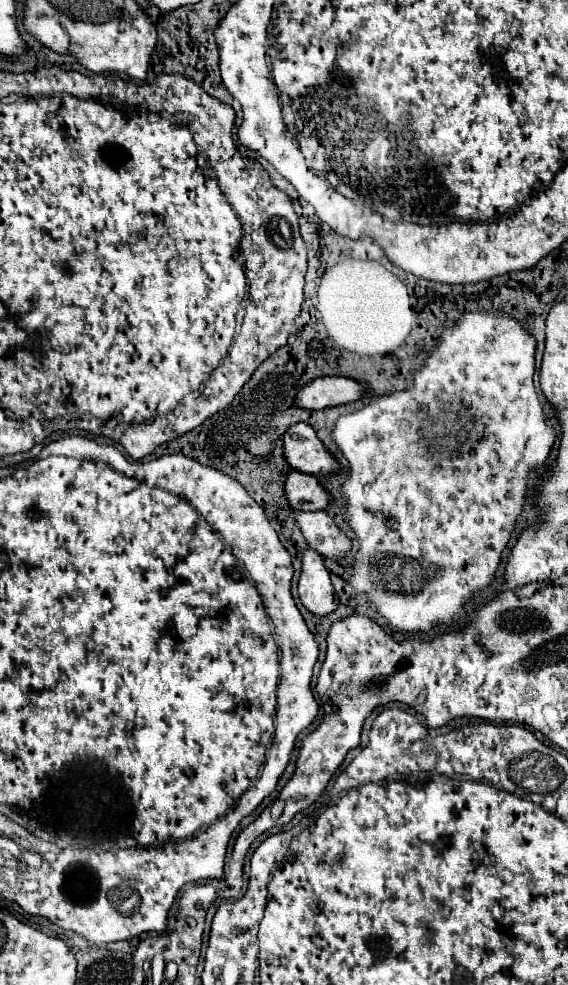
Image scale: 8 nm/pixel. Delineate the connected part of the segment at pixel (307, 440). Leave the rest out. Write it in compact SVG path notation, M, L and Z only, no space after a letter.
M295 423L283 435L285 461L295 469L311 475L329 475L339 469L337 461L329 455L317 439L309 423Z

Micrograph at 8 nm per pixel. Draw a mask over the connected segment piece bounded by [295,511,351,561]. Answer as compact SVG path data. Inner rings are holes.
M325 511L295 513L295 523L299 525L309 547L317 549L323 557L339 559L351 549L351 541L337 529L333 519Z

